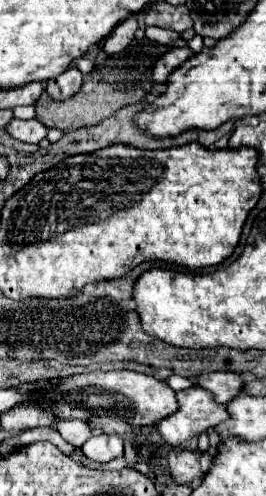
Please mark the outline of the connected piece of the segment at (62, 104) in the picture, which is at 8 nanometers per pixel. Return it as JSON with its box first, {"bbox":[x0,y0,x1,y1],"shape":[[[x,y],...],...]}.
{"bbox":[36,43,164,131],"shape":[[[136,43],[136,45],[128,47],[128,51],[122,51],[120,55],[106,57],[104,63],[96,65],[94,71],[84,77],[82,89],[72,99],[54,101],[44,91],[36,103],[36,119],[40,123],[44,123],[48,129],[56,127],[60,131],[74,131],[74,129],[80,129],[86,125],[100,123],[100,119],[114,115],[124,105],[140,103],[146,97],[146,93],[152,89],[152,83],[154,83],[152,75],[150,75],[152,65],[162,51],[164,51],[164,47],[156,45],[156,43],[148,43],[148,45]]]}

